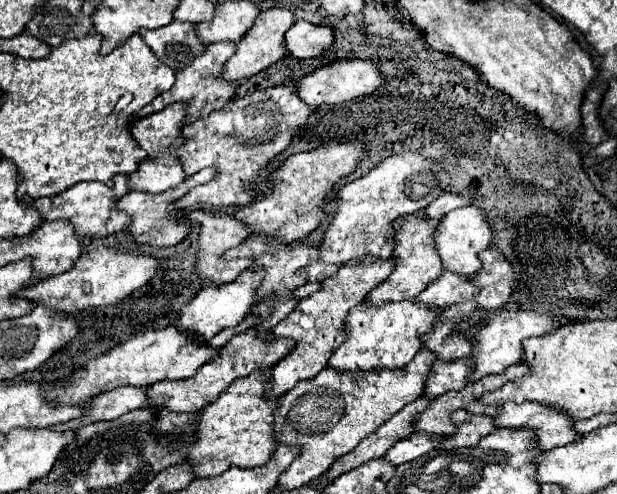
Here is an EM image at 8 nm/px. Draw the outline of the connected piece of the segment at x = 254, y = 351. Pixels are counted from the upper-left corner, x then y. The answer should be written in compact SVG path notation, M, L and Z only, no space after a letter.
M250 328L250 330L234 336L226 346L222 346L218 356L212 358L210 362L206 362L204 366L200 366L192 378L164 380L164 382L152 384L148 388L148 394L150 394L148 406L166 406L168 410L174 410L174 412L198 412L206 404L212 404L214 400L218 400L218 396L234 380L248 376L250 372L254 372L258 368L268 368L268 366L278 364L284 356L290 354L292 348L294 348L292 338L274 338L270 332L260 332L258 328Z

